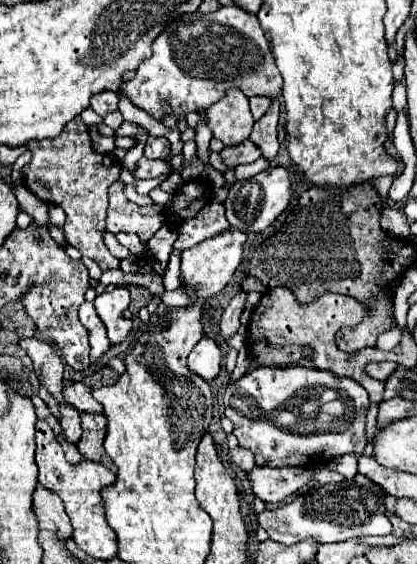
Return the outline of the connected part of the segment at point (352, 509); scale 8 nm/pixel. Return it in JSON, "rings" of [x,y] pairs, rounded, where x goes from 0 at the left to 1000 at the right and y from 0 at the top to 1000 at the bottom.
{"rings":[[[863,840],[839,855],[753,862],[662,904],[633,904],[628,911],[619,911],[619,929],[647,947],[657,961],[676,961],[686,968],[724,961],[734,954],[748,954],[763,965],[782,965],[868,950],[935,947],[940,929],[921,915],[921,904],[921,872],[911,869],[911,862],[902,862],[882,848],[868,848]]]}

